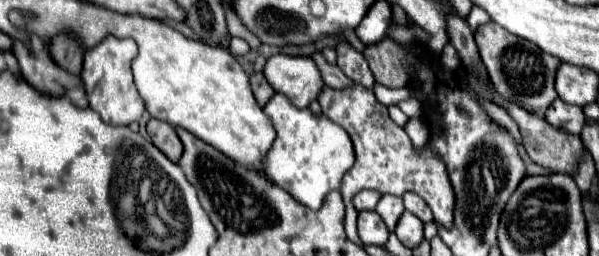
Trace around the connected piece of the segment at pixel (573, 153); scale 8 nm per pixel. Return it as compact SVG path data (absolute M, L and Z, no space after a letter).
M501 96L501 100L495 100L495 102L505 112L509 112L509 116L517 122L521 138L523 138L523 146L525 146L525 150L527 150L527 154L533 162L537 162L539 166L549 168L551 172L563 172L563 174L569 174L575 168L577 156L583 150L583 144L581 144L579 136L571 136L569 132L563 132L563 128L551 128L551 124L547 124L547 118L531 116L531 112L519 108L517 104L511 104L509 100L503 100L503 96Z

